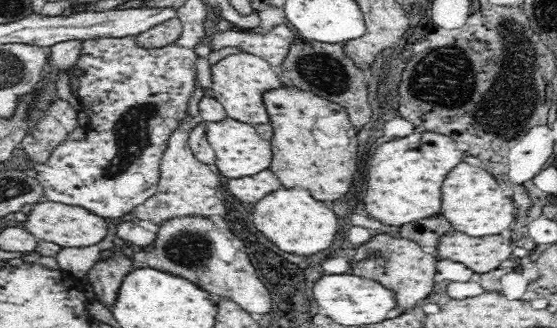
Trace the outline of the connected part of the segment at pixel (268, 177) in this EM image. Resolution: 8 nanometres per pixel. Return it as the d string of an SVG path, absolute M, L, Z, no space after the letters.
M270 168L259 171L254 175L227 180L228 188L235 199L239 199L244 205L255 204L271 191L279 189L282 184Z

